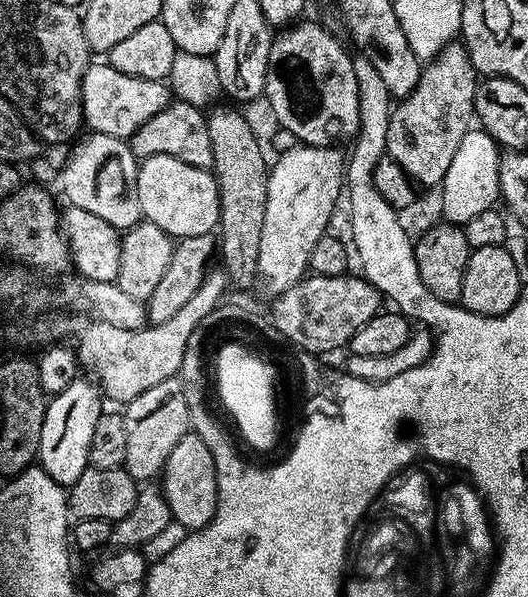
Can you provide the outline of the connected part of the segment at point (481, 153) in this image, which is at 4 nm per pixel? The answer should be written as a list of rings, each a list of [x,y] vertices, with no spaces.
[[[479,127],[470,128],[464,135],[462,144],[447,169],[447,176],[439,188],[442,218],[448,223],[463,225],[476,214],[492,210],[500,200],[500,164],[501,149],[494,139]]]

